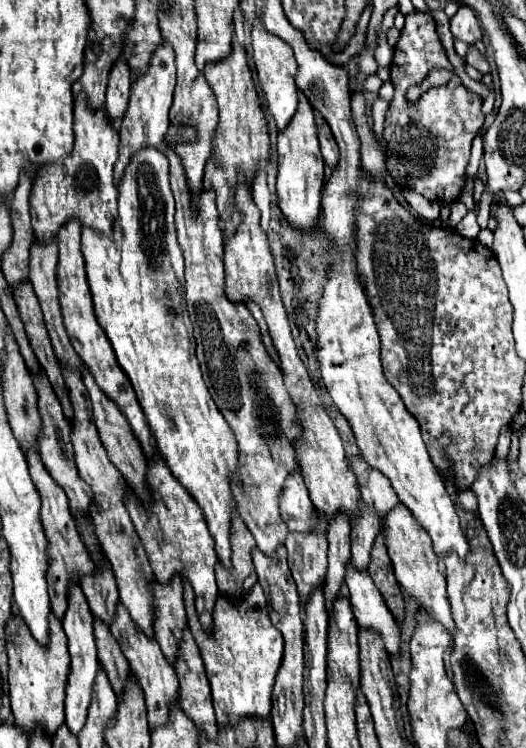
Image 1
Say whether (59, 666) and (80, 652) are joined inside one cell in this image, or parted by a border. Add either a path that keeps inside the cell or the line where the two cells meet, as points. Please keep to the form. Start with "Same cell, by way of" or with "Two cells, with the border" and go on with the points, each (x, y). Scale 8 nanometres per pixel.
Two cells, with the border (62, 620), (62, 626), (65, 635), (67, 636), (68, 650), (71, 658), (68, 683), (65, 687), (65, 723)

